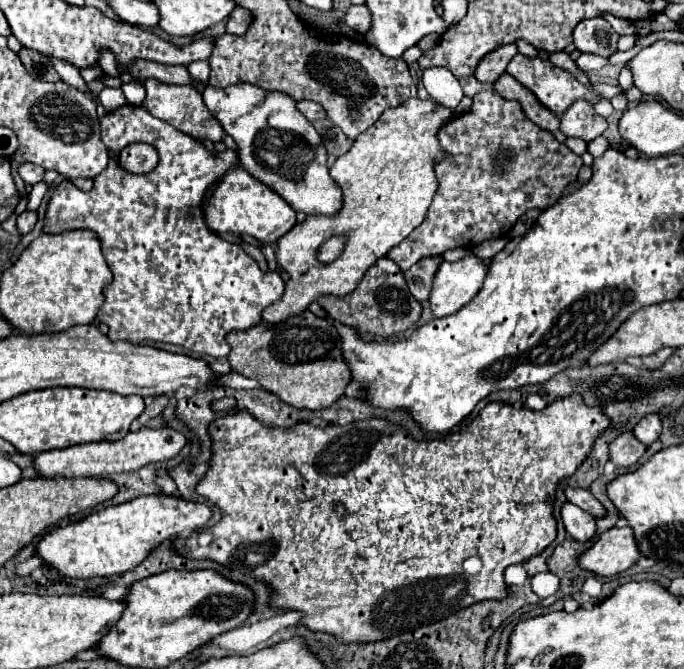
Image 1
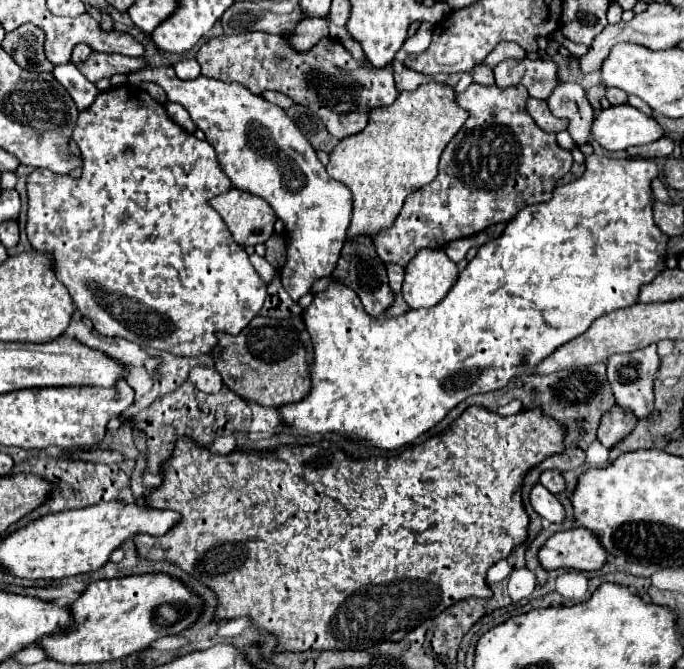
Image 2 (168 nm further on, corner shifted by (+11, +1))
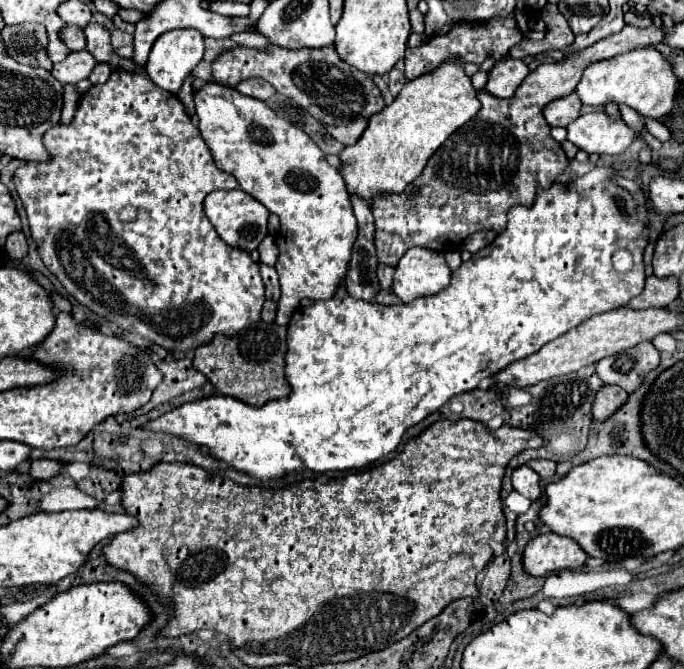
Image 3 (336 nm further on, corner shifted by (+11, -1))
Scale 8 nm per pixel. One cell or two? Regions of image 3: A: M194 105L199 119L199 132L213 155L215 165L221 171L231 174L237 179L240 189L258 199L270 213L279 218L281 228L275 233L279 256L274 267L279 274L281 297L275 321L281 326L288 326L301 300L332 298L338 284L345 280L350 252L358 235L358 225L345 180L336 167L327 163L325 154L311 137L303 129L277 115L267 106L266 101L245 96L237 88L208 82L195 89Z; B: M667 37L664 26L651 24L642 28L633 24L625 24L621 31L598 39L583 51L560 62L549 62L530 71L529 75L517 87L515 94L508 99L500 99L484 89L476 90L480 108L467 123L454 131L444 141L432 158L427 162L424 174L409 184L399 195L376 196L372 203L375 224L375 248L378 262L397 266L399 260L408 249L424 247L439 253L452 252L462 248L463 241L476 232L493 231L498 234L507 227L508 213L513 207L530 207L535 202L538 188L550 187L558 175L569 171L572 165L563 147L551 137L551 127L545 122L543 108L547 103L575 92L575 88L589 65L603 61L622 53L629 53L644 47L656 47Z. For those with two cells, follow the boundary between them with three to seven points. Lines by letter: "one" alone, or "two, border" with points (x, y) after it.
A: one
B: one

